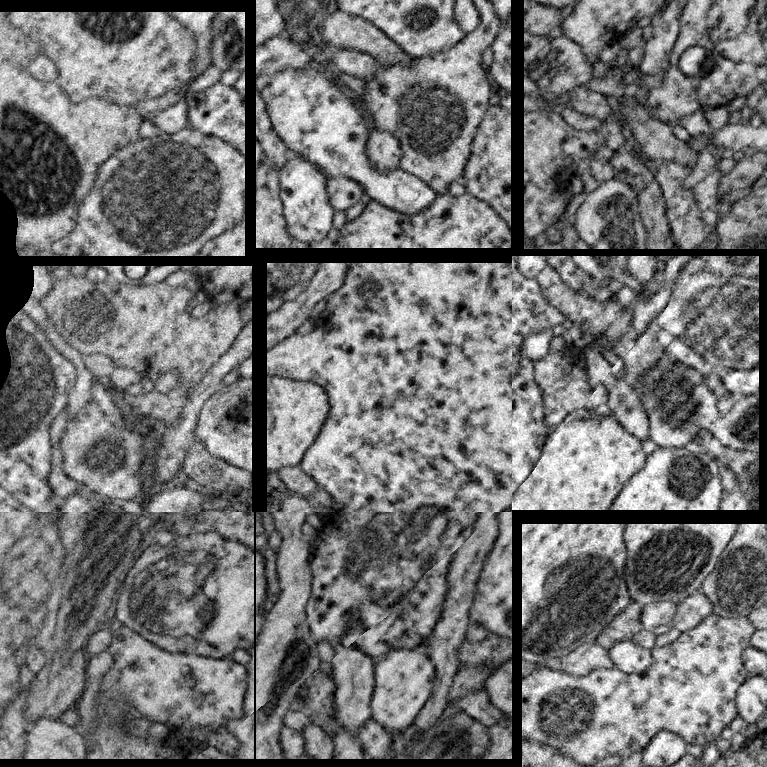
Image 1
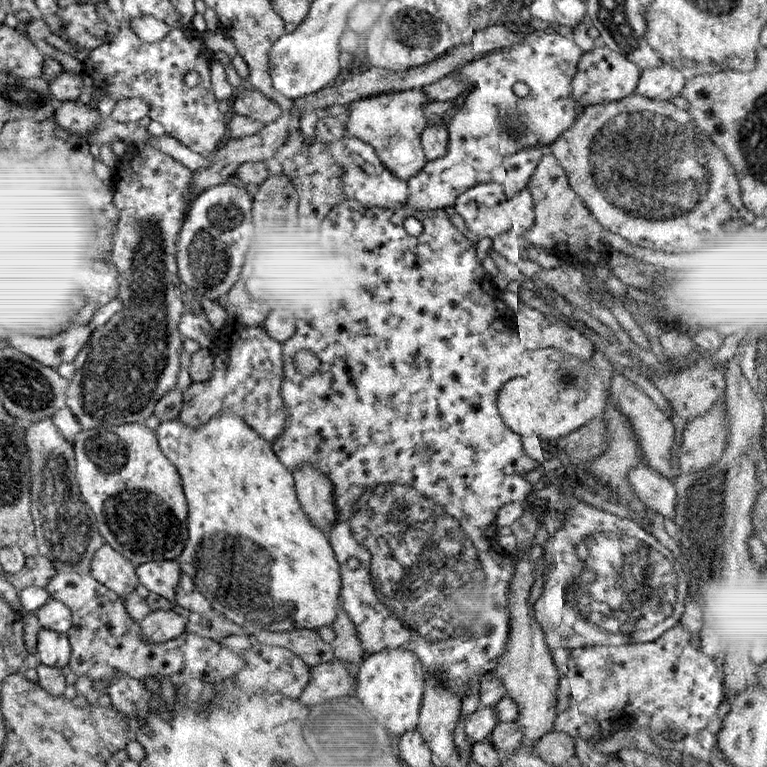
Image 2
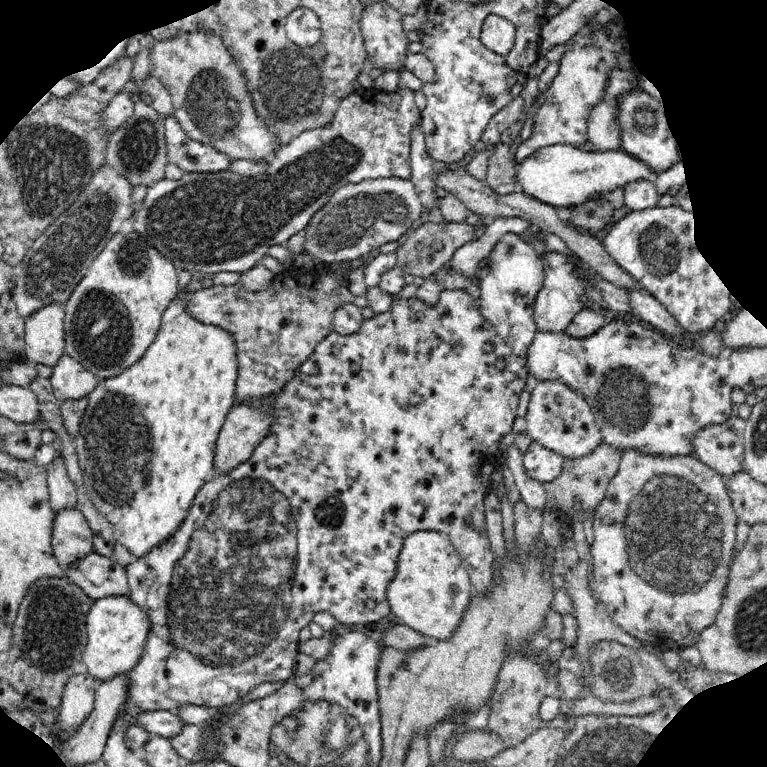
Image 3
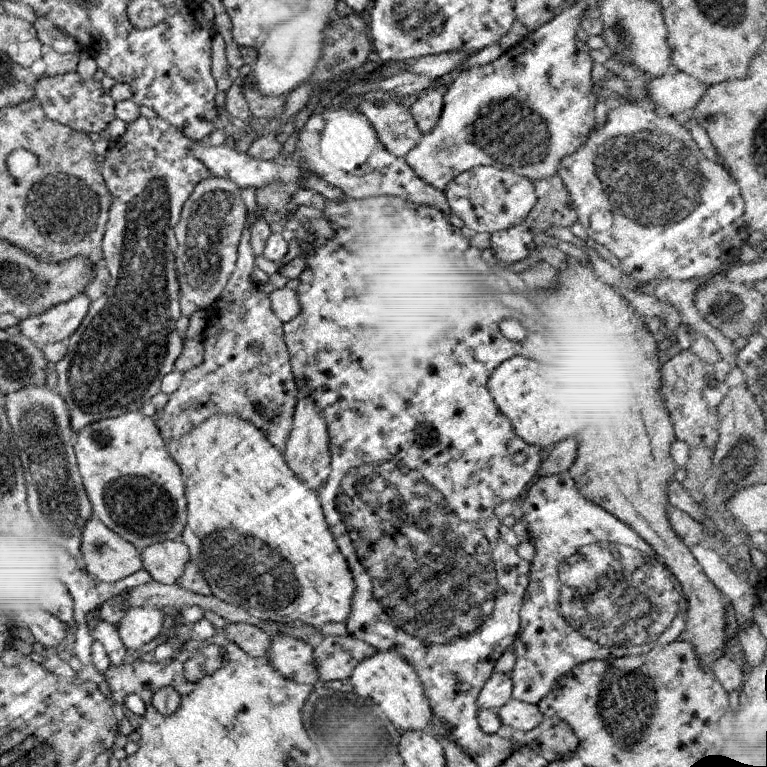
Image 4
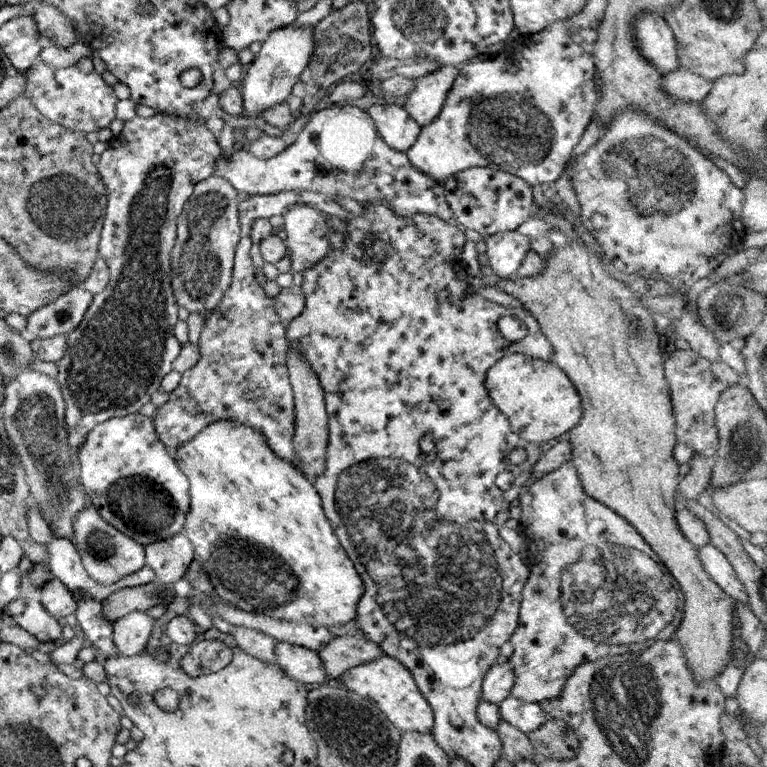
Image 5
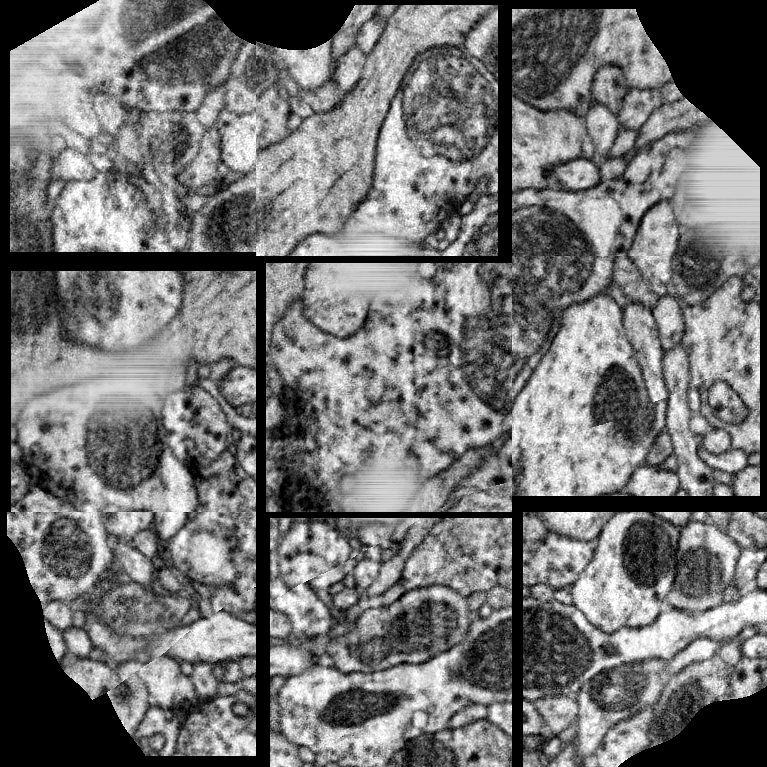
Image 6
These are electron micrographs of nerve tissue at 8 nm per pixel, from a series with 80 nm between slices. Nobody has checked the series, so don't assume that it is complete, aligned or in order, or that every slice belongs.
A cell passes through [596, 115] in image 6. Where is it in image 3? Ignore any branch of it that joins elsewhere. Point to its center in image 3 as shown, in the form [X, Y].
[160, 754]

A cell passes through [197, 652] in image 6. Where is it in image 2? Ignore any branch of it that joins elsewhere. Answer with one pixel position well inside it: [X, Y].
[302, 63]

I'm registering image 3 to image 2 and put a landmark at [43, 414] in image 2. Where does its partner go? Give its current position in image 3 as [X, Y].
[126, 185]

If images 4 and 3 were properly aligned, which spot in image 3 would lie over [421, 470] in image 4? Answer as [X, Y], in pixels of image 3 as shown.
[301, 530]

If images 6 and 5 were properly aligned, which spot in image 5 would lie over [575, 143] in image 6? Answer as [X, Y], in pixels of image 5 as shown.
[529, 684]

